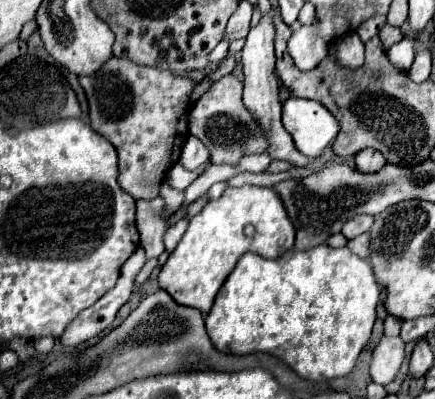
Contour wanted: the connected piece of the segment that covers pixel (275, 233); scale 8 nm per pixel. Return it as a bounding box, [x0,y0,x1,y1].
[157,186,295,314]

